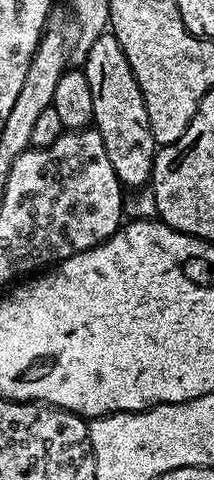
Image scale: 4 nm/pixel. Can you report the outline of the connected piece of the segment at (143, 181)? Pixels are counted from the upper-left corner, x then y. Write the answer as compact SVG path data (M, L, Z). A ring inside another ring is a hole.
M111 32L100 34L91 45L82 69L90 84L90 96L94 96L94 129L106 144L106 156L110 156L110 165L121 187L147 187L158 147L150 128L150 116L146 116L142 88L138 88L138 80L130 68L130 60L126 60L126 52L122 52L122 44L118 44Z

